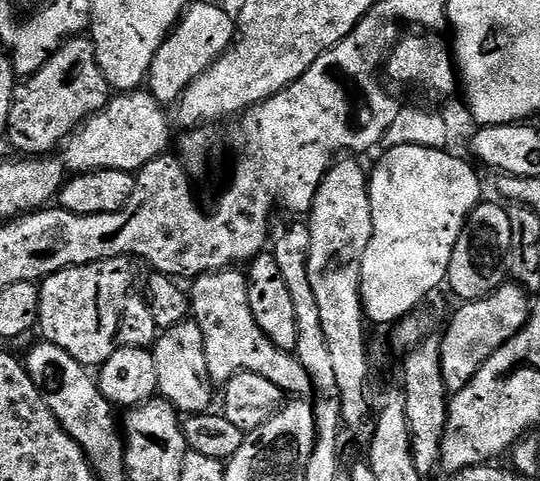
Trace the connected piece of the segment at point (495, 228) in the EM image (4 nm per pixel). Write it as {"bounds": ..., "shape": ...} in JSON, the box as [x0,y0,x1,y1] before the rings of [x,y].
{"bounds":[446,200,511,302],"shape":[[[487,200],[480,203],[469,215],[457,239],[453,259],[449,259],[446,284],[451,285],[460,302],[487,297],[493,290],[500,289],[508,280],[506,253],[511,250],[511,228],[508,210],[502,204],[499,205]]]}

